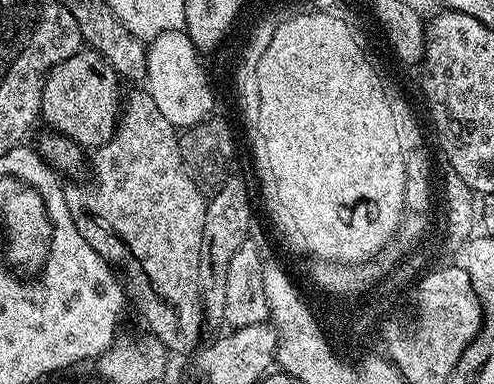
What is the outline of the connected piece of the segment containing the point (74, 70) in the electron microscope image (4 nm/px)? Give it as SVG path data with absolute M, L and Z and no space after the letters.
M80 49L73 57L53 67L43 82L41 97L42 122L52 123L67 138L84 149L97 149L113 137L115 124L121 114L121 80L119 74L101 57L90 49Z

